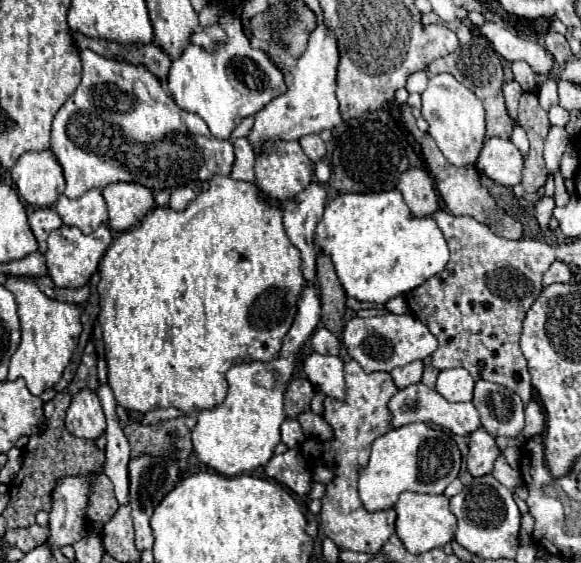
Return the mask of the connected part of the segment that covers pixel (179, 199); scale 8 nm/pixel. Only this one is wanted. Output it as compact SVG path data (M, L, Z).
M186 186L176 188L176 190L172 192L172 198L170 198L170 208L174 208L174 210L184 210L184 206L186 206L192 198L196 198L196 194L194 194L190 188L186 188Z

